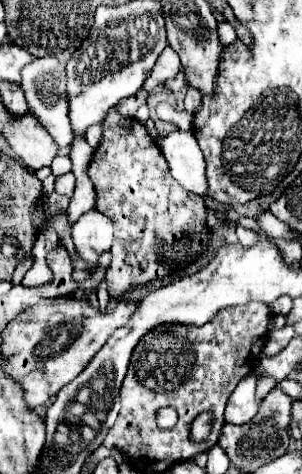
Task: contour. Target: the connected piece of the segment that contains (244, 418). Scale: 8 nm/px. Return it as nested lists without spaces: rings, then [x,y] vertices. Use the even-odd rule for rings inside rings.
[[[250,374],[238,382],[238,386],[234,388],[234,392],[230,394],[230,398],[226,402],[226,412],[224,412],[226,422],[246,424],[254,418],[254,414],[258,412],[254,388],[256,388],[256,376],[254,374]]]

